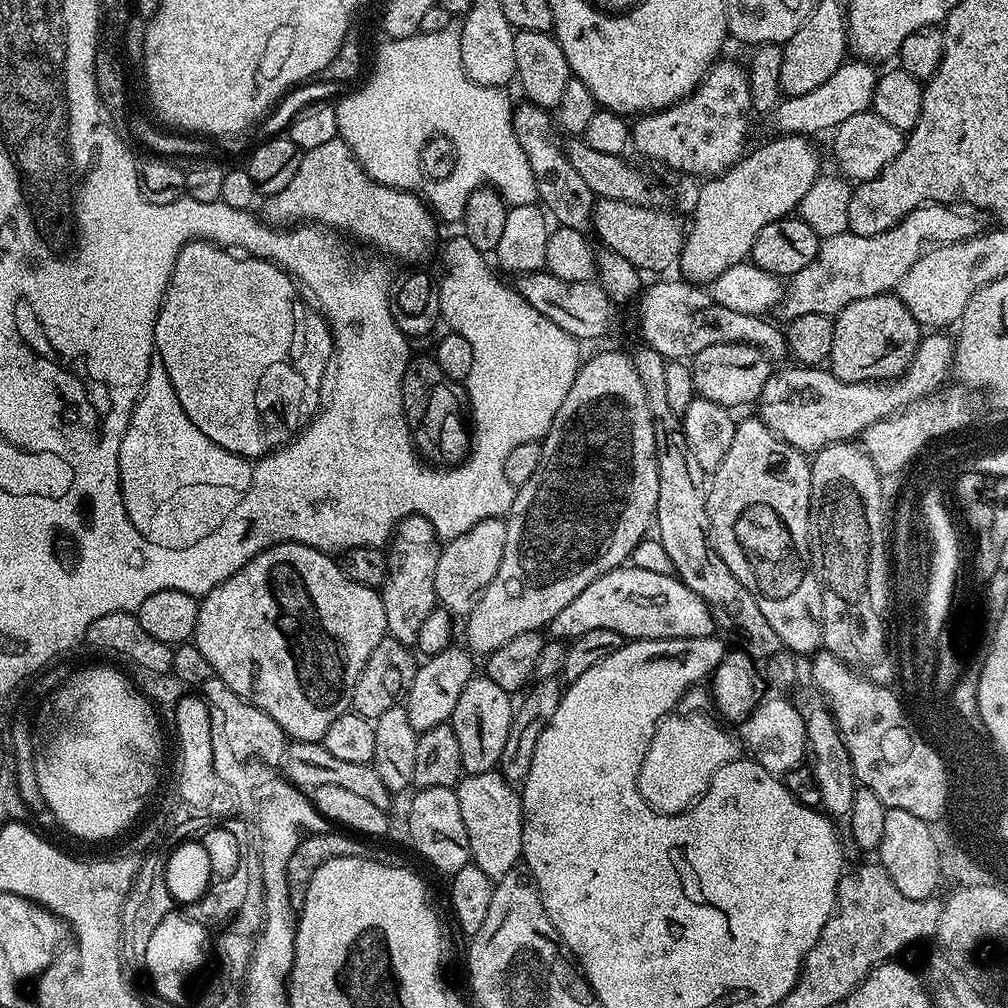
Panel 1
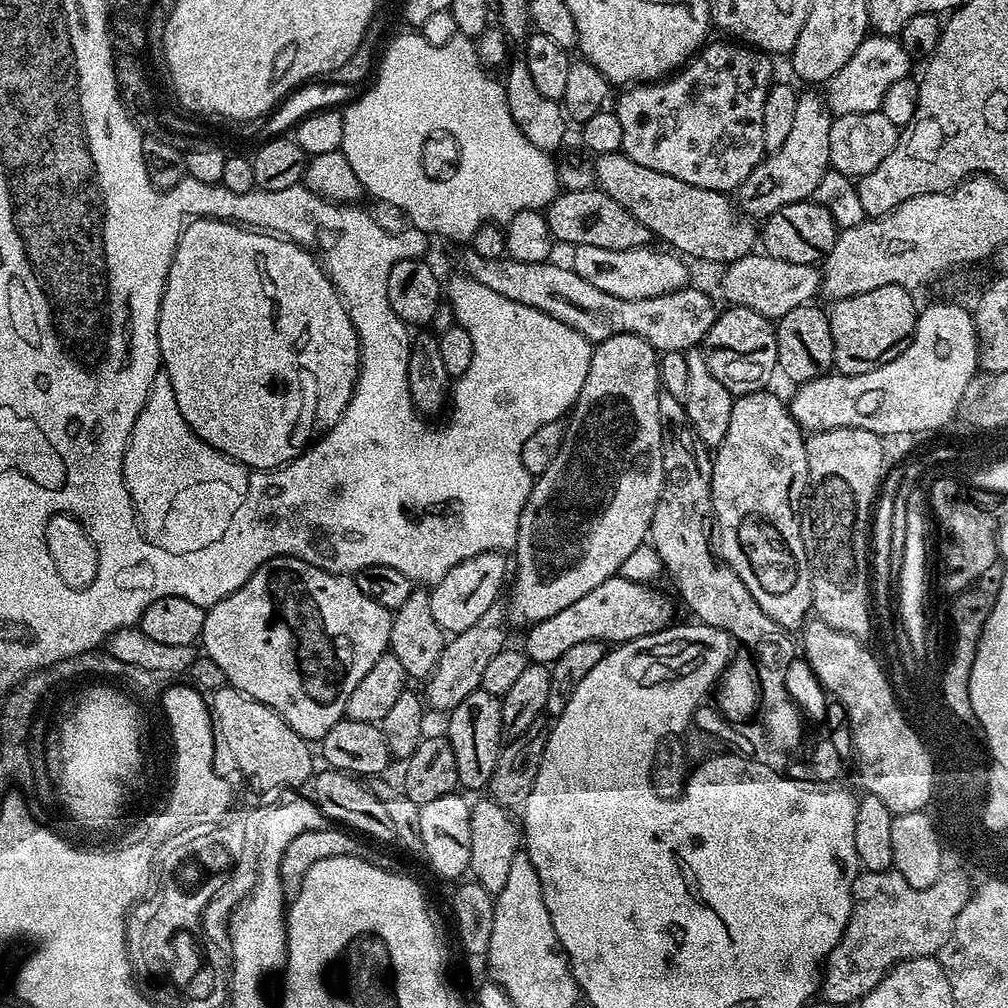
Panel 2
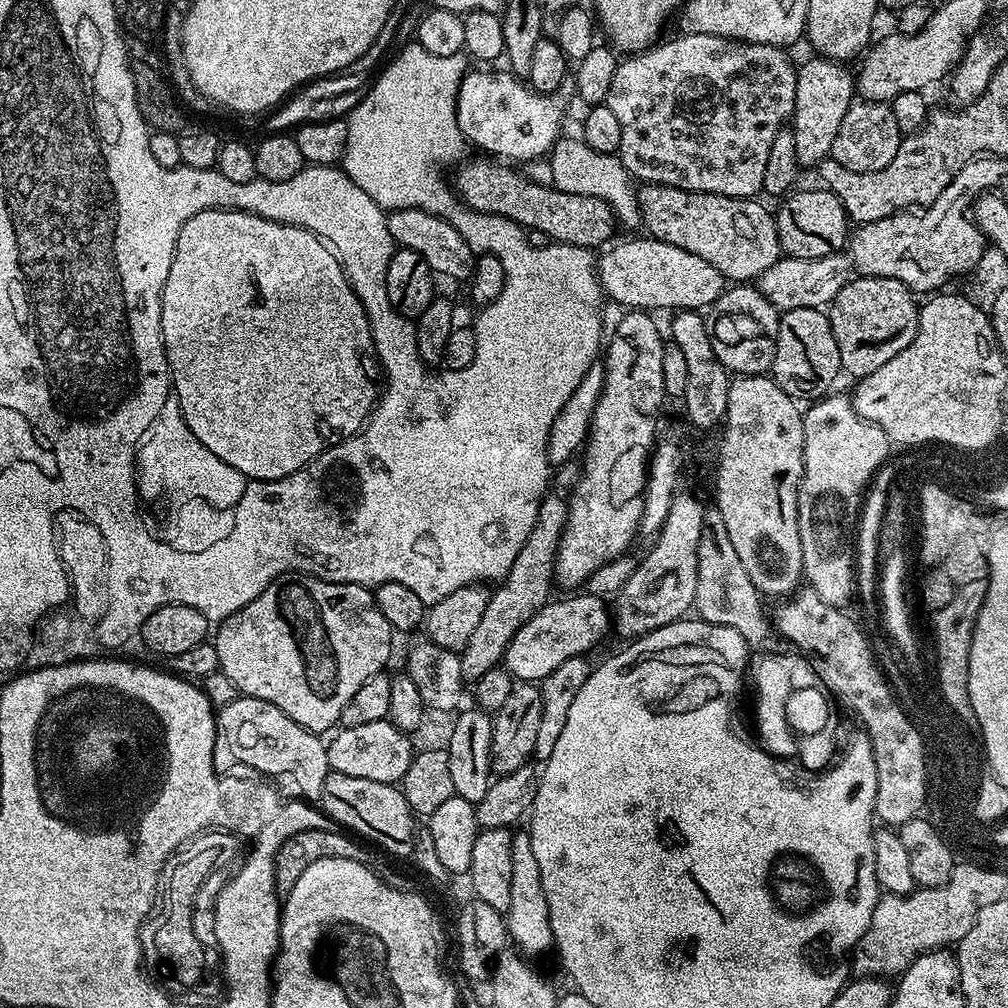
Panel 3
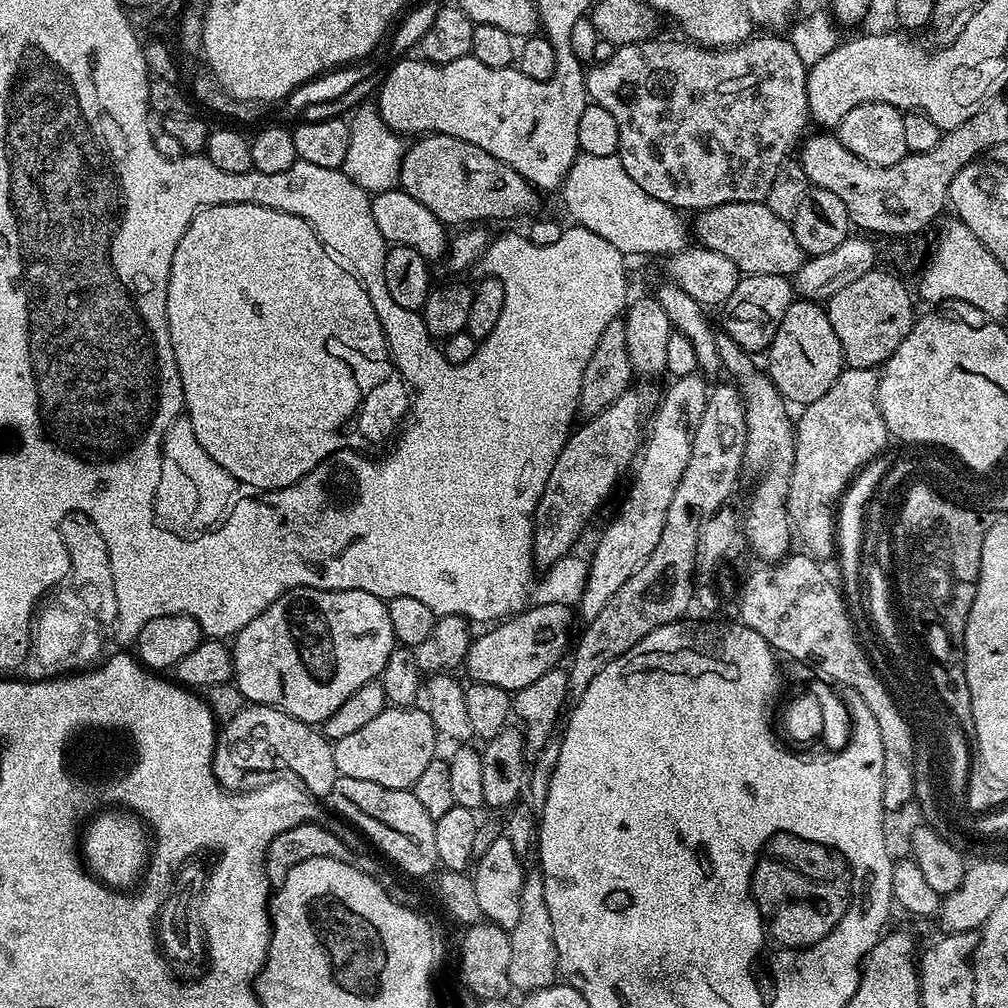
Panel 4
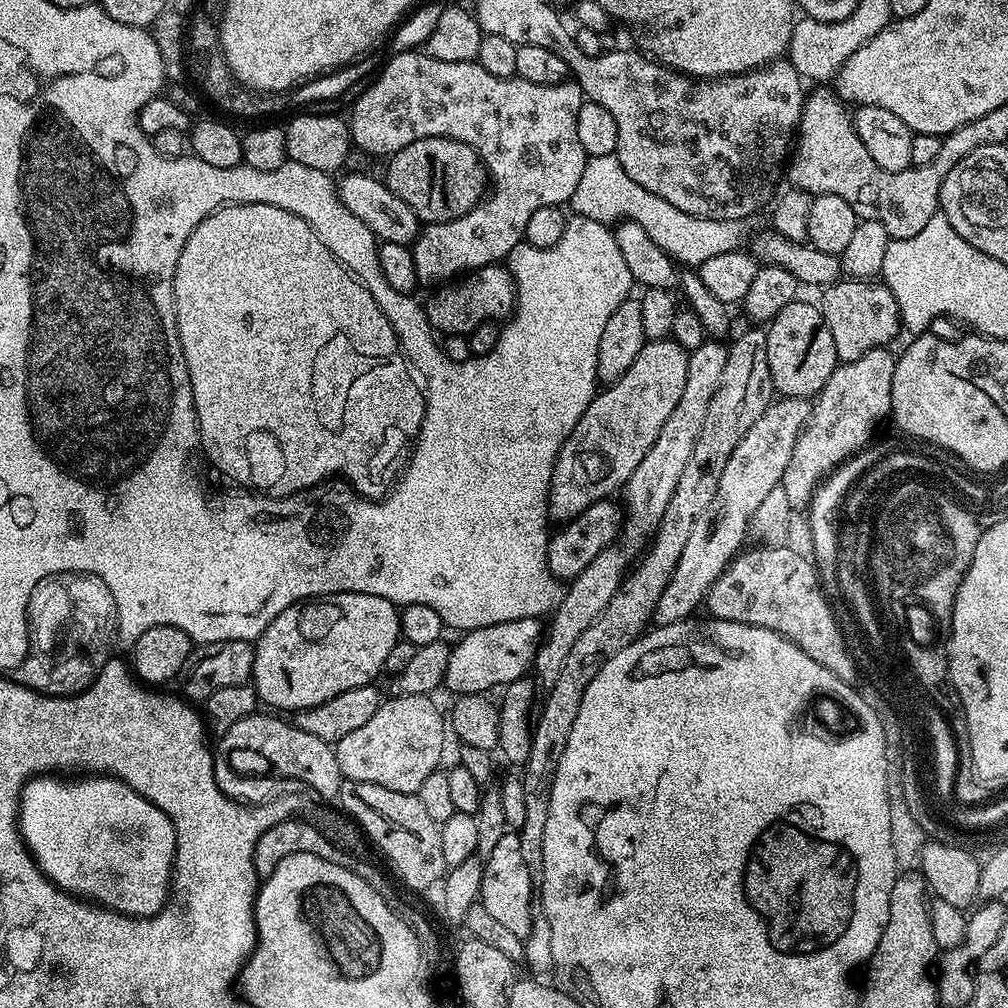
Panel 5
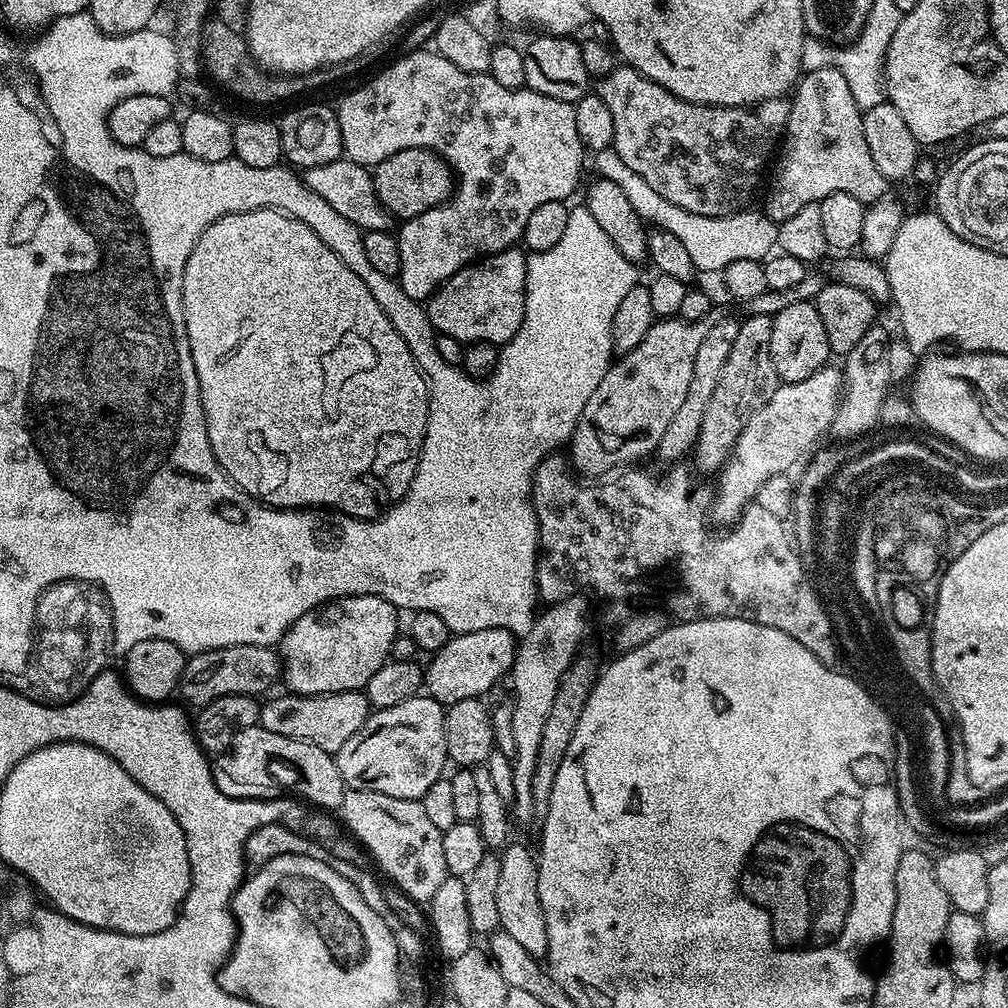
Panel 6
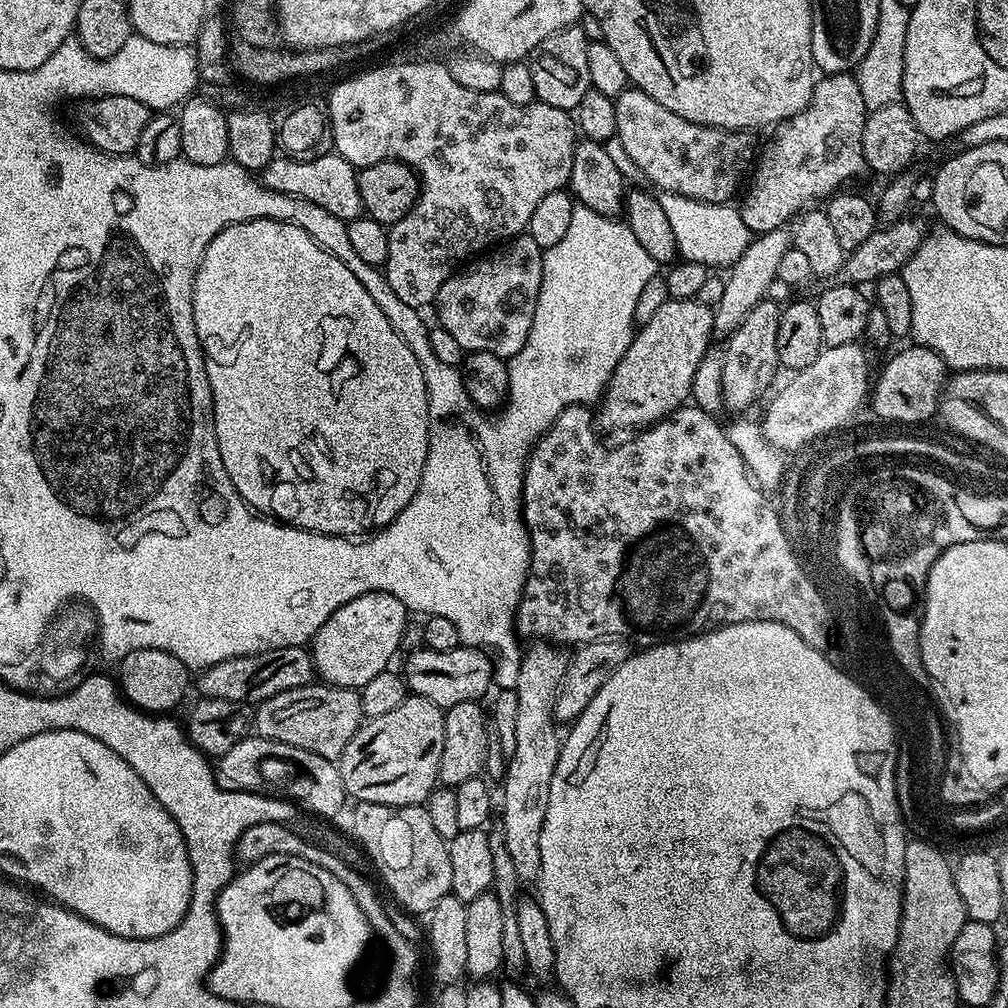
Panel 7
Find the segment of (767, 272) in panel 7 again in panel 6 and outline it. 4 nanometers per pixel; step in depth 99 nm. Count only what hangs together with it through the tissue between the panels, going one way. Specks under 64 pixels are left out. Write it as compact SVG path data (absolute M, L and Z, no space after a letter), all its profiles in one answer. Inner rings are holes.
M734 318L734 320L720 320L715 324L715 322L709 323L708 325L708 333L706 334L706 338L702 338L701 344L698 345L698 354L694 358L694 374L690 378L690 386L686 390L686 398L682 401L682 406L678 409L678 414L674 414L674 418L670 421L670 426L666 426L666 434L662 434L662 438L660 439L660 446L658 449L658 456L661 456L662 459L668 460L667 462L680 462L685 458L684 455L689 455L689 452L695 447L696 439L698 438L698 434L702 430L702 417L706 414L706 402L710 402L710 397L714 395L714 386L718 386L718 378L722 378L722 366L726 366L726 358L730 358L730 349L734 346L734 338L738 338L738 330L740 329L740 320Z

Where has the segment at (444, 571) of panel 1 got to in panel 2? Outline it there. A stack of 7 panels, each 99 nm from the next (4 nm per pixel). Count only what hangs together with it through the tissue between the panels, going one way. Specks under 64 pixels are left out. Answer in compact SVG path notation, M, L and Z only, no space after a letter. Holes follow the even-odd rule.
M483 552L474 554L474 558L466 558L466 562L458 562L442 578L442 582L434 585L428 592L430 611L434 622L445 634L455 634L462 630L470 630L490 610L492 604L501 599L500 591L504 588L504 579L509 579L510 564L504 561L504 552Z

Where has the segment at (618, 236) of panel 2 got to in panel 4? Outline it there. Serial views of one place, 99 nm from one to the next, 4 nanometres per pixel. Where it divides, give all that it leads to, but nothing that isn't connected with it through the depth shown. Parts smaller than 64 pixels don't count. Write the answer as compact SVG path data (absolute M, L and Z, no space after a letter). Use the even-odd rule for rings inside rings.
M441 132L424 134L417 140L420 140L417 144L409 143L404 149L399 187L406 194L418 198L418 202L422 202L422 206L426 206L426 210L430 210L430 214L438 217L445 226L468 226L473 222L488 222L484 220L512 220L515 216L531 217L531 212L539 206L541 193L533 188L532 183L522 178L518 170L506 166L506 162L494 158L494 154L486 154L482 146L474 146L462 138L454 138Z

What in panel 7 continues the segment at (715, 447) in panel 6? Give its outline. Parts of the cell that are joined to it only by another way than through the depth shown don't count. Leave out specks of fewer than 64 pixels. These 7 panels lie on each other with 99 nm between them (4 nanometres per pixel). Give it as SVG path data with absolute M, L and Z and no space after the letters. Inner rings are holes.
M771 298L758 302L746 314L742 326L727 337L728 349L724 352L724 369L720 372L720 388L724 391L724 404L733 414L744 414L747 408L767 390L776 376L778 358L778 322L781 305Z

